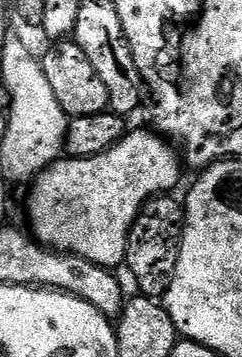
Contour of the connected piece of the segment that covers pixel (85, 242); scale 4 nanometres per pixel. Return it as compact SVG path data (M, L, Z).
M130 131L118 144L111 145L106 152L98 156L88 156L82 160L76 158L58 159L56 164L49 165L40 176L32 181L31 187L33 187L33 193L29 196L29 220L33 223L33 228L31 227L32 235L41 245L59 252L67 252L70 256L87 258L87 262L97 264L101 268L113 270L116 269L116 264L119 264L119 266L125 264L125 251L127 250L127 242L129 241L129 232L133 229L134 222L137 221L141 207L155 196L172 193L174 191L173 187L181 180L181 168L183 169L182 161L179 159L178 149L171 146L170 141L162 138L156 131L148 131L149 132Z

